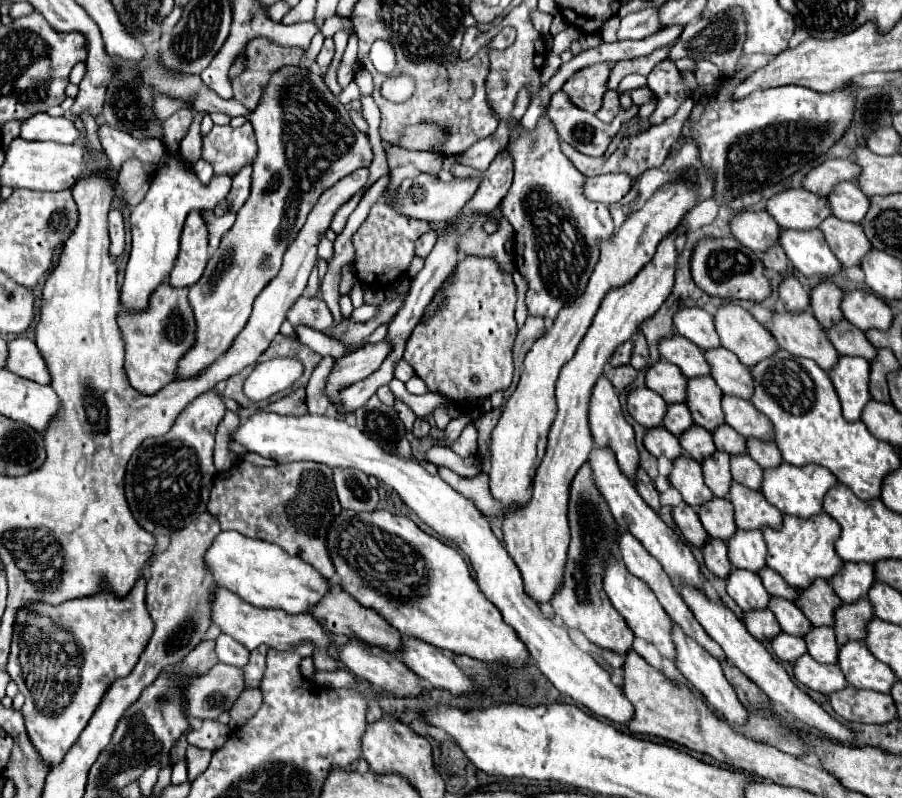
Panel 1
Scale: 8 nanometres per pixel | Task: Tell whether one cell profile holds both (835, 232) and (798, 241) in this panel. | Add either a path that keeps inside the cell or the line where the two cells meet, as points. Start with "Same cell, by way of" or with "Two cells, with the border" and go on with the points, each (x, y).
Two cells, with the border (819, 229), (824, 233), (827, 245), (842, 263), (844, 269)

